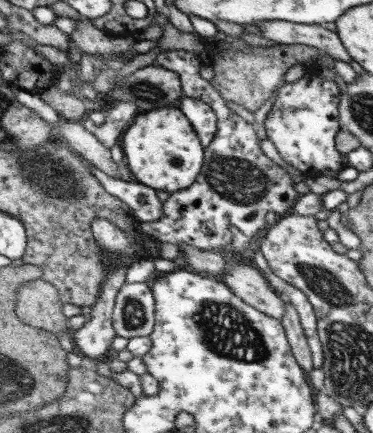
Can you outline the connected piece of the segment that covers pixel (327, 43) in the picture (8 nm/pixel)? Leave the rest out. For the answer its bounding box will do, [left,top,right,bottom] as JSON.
[252,21,351,64]

